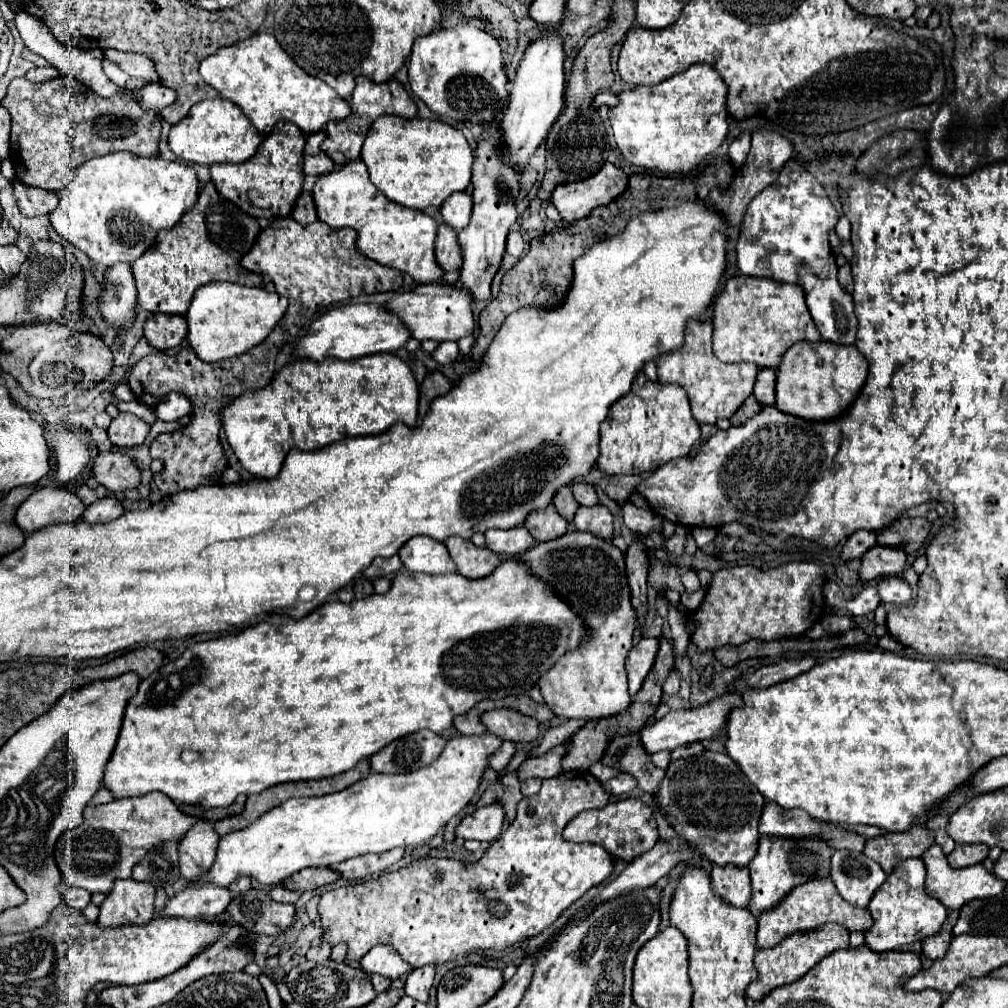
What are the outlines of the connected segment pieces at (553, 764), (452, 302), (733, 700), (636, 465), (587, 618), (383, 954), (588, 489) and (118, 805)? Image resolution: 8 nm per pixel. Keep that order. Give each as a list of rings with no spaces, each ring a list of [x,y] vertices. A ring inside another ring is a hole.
[[[568,742],[550,748],[546,754],[536,758],[526,758],[518,768],[518,778],[524,782],[528,778],[554,778],[562,772],[560,758],[568,752]]]
[[[438,282],[438,284],[422,284],[406,294],[394,296],[390,302],[386,302],[386,308],[390,308],[400,320],[408,324],[414,338],[446,342],[472,334],[474,330],[472,302],[474,298],[462,286]]]
[[[722,694],[714,700],[710,700],[708,704],[694,708],[694,710],[676,710],[676,712],[668,712],[664,718],[656,720],[654,724],[646,726],[640,730],[640,738],[644,742],[644,748],[648,754],[660,752],[660,750],[674,750],[678,746],[684,744],[692,744],[692,742],[702,742],[702,740],[710,740],[714,738],[722,728],[726,728],[728,716],[732,712],[732,708],[742,708],[742,696],[738,694]]]
[[[638,374],[632,390],[618,398],[600,424],[600,458],[598,468],[608,474],[644,474],[660,468],[672,458],[688,456],[700,438],[700,426],[690,412],[686,392],[676,384],[650,382],[646,374]]]
[[[572,530],[550,542],[540,542],[522,554],[502,556],[502,558],[510,558],[510,560],[516,560],[528,566],[532,576],[544,580],[560,598],[564,598],[570,604],[574,612],[578,612],[578,616],[582,616],[582,622],[586,624],[586,630],[590,632],[590,640],[586,640],[582,648],[574,652],[566,652],[566,656],[562,656],[562,660],[558,660],[558,664],[554,664],[550,672],[542,672],[542,680],[538,680],[544,702],[552,708],[552,712],[560,718],[602,718],[602,716],[612,716],[612,714],[626,710],[632,698],[628,694],[624,660],[630,648],[634,646],[636,612],[630,604],[630,588],[626,580],[624,552],[598,536]]]
[[[374,946],[366,956],[362,956],[360,966],[366,974],[382,974],[390,980],[400,978],[402,974],[410,972],[410,964],[406,964],[390,946]]]
[[[576,482],[576,484],[572,484],[572,490],[574,490],[574,496],[580,504],[584,504],[584,506],[598,504],[598,494],[596,494],[596,488],[592,484]]]
[[[148,792],[148,796],[120,798],[102,806],[84,810],[84,824],[66,830],[56,842],[56,864],[70,886],[86,888],[88,892],[108,894],[118,878],[130,878],[134,864],[142,856],[168,840],[180,842],[184,834],[198,822],[178,810],[178,806],[162,792]]]

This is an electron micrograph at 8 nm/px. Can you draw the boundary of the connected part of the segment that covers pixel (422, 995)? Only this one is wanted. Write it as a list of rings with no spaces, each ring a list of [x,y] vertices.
[[[426,964],[426,968],[414,968],[408,974],[408,980],[404,986],[406,994],[412,996],[414,1000],[426,1002],[428,992],[432,988],[432,980],[434,980],[434,970],[436,970],[436,964]]]

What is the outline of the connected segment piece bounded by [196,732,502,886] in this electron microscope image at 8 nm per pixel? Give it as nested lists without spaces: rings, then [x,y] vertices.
[[[484,732],[480,736],[456,736],[448,740],[444,752],[438,756],[434,764],[418,768],[414,772],[404,774],[370,772],[366,778],[358,780],[358,784],[352,784],[350,788],[334,792],[330,796],[290,798],[286,800],[286,804],[280,804],[278,808],[266,812],[266,816],[258,818],[254,824],[250,824],[250,828],[222,836],[214,866],[210,868],[206,878],[202,878],[196,884],[214,882],[218,886],[230,886],[242,874],[252,876],[262,886],[280,884],[294,872],[308,866],[332,866],[336,862],[368,852],[386,852],[396,846],[424,844],[474,798],[480,786],[480,778],[488,768],[488,760],[500,746],[502,740],[498,740],[498,736],[490,732]]]

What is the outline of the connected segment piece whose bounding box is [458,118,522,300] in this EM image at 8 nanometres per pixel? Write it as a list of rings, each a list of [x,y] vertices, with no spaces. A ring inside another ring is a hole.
[[[498,120],[488,122],[486,128],[492,128],[486,138],[476,142],[476,156],[474,156],[474,176],[472,176],[472,198],[474,210],[470,216],[470,224],[460,232],[460,246],[462,246],[462,272],[460,284],[472,292],[476,300],[490,298],[490,284],[496,276],[502,256],[506,252],[506,236],[512,224],[518,220],[516,212],[516,196],[520,194],[520,176],[522,172],[514,172],[514,168],[506,168],[498,156],[494,156],[494,144],[498,144]]]

